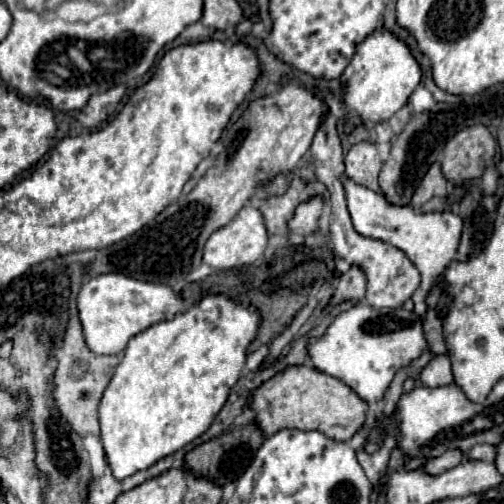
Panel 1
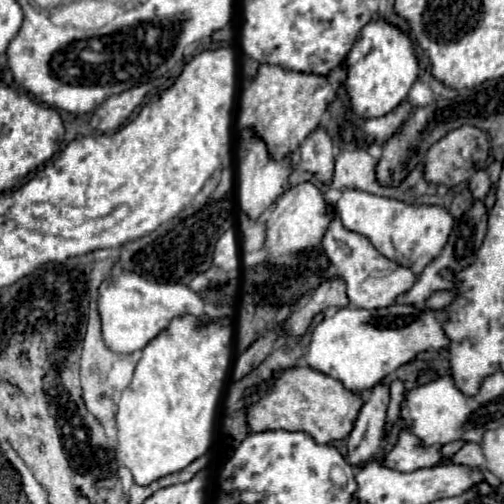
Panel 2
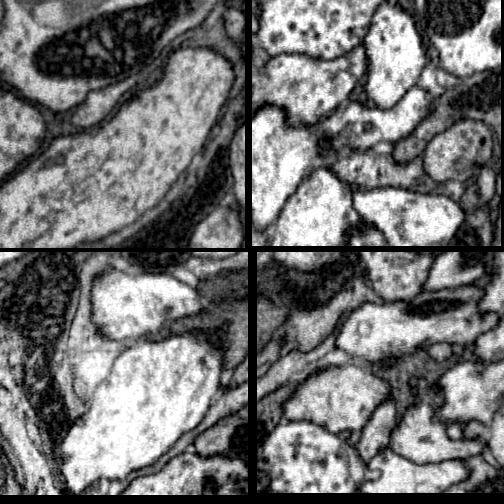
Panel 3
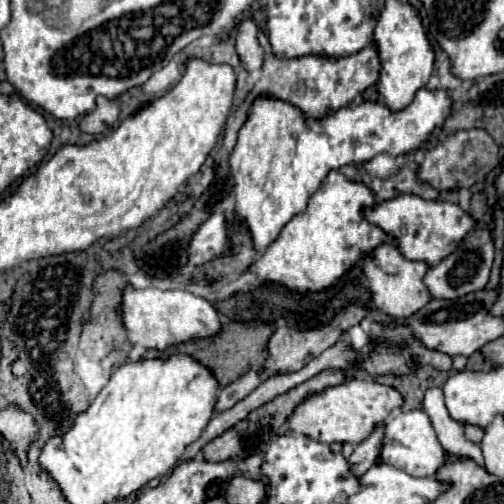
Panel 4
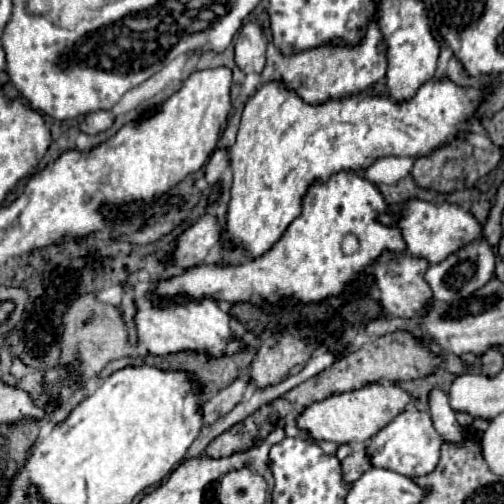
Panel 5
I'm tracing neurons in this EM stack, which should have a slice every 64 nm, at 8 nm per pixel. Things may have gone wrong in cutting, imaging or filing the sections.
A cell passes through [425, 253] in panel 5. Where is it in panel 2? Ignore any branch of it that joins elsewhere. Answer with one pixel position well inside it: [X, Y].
[413, 236]

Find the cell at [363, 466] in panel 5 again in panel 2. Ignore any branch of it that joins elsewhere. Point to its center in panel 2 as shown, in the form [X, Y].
[366, 440]

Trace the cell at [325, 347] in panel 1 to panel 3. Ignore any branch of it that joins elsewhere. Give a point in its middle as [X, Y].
[452, 316]

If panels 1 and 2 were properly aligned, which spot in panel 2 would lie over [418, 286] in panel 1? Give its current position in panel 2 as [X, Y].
[405, 285]

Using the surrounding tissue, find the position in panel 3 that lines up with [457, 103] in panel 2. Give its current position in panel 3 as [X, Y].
[459, 96]

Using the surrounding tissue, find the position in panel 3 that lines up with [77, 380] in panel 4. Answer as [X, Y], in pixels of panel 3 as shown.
[73, 371]

